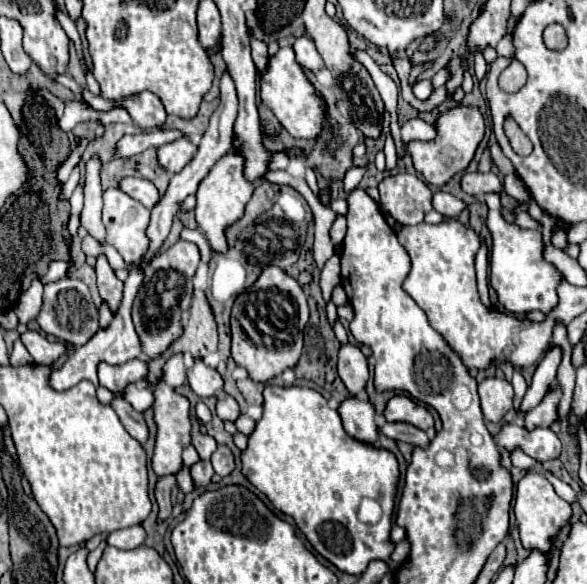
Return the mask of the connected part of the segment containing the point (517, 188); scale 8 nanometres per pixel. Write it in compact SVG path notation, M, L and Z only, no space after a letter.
M516 173L505 176L503 186L504 191L519 202L527 202L530 198L527 188Z

